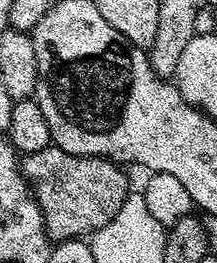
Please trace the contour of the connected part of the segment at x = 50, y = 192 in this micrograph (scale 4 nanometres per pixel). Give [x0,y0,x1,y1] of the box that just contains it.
[23,145,133,241]

